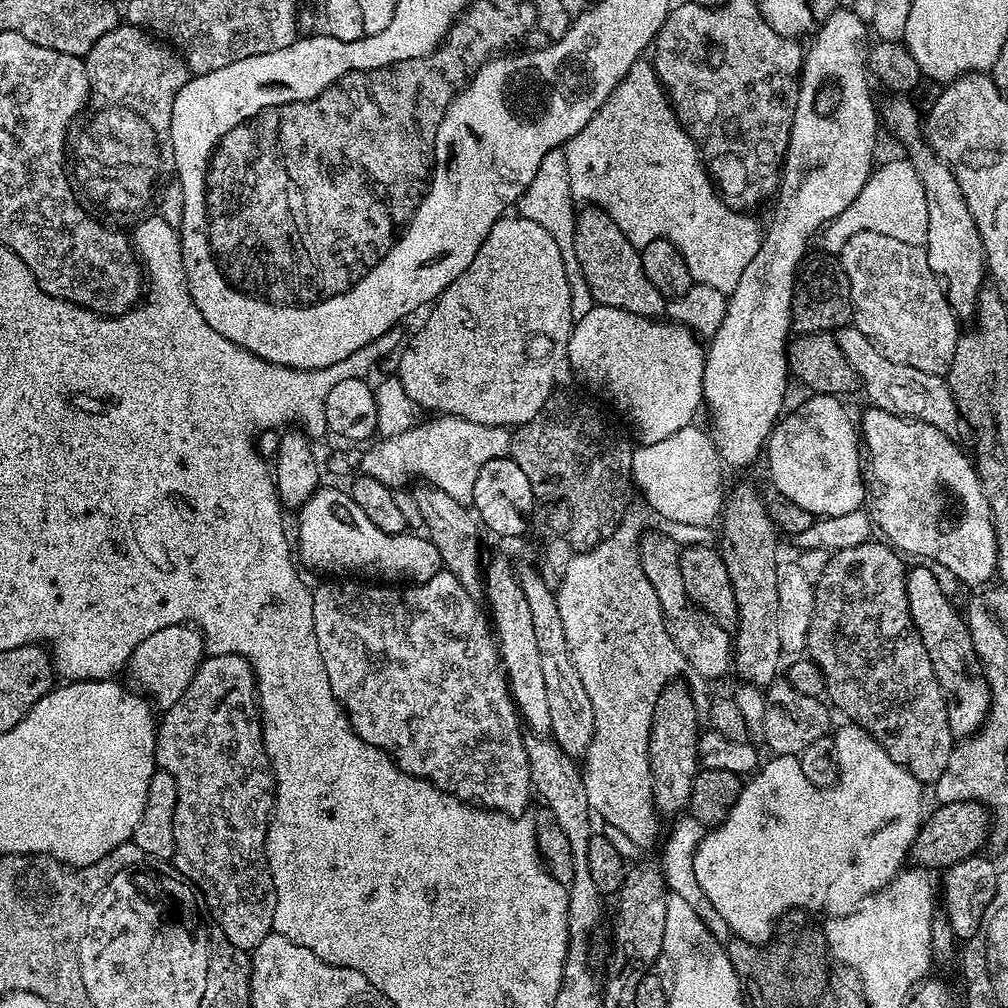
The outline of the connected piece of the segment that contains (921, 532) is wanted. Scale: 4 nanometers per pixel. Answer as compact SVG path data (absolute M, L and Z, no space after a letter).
M868 406L864 412L864 421L861 419L858 424L862 433L862 444L866 449L866 456L872 459L872 476L880 483L880 493L876 496L876 512L874 511L874 524L881 532L883 539L891 544L893 548L901 553L912 556L925 556L933 565L941 564L952 576L957 576L964 584L984 584L996 576L996 563L1000 557L1000 547L996 544L996 527L992 525L992 510L988 505L988 496L984 492L984 486L980 483L980 476L976 472L975 463L947 436L944 432L939 432L928 420L910 420L906 416L895 412L887 412L875 406Z

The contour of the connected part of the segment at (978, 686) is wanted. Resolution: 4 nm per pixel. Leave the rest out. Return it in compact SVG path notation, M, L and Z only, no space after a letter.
M913 567L910 572L908 595L912 606L912 619L920 629L920 637L924 639L924 645L930 654L930 662L934 666L938 682L950 697L952 703L948 709L950 730L953 737L963 738L979 732L985 716L988 715L990 703L988 678L984 674L978 644L972 641L972 632L968 629L967 622L960 617L959 610L944 593L939 578L931 572L933 569L928 568Z

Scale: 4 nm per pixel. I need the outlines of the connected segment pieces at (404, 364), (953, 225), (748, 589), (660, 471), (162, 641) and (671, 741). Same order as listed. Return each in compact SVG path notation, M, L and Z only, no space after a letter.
M505 214L500 217L498 222L494 222L490 234L486 234L482 246L478 246L478 254L474 254L474 262L470 262L468 269L458 278L454 278L454 282L450 282L450 286L446 286L442 295L436 297L430 308L432 313L425 318L424 325L413 336L411 333L410 339L403 345L402 351L399 353L400 373L398 373L398 379L400 385L406 390L406 394L412 399L412 403L421 409L429 408L432 414L460 416L470 422L509 430L515 429L518 424L530 422L530 418L534 418L534 414L538 414L538 410L542 410L546 398L552 396L554 391L552 383L556 380L556 363L559 360L563 361L568 351L574 317L572 314L572 284L570 279L568 280L567 267L569 268L569 265L565 261L558 242L554 242L554 238L549 232L542 230L542 226L538 226L538 222L530 222L530 218L519 214Z
M888 99L892 100L882 104L883 127L885 124L908 147L907 159L911 160L914 168L918 170L918 176L922 178L926 190L926 208L930 214L926 251L930 268L940 277L944 291L948 293L950 306L956 311L957 317L975 317L979 294L986 284L986 261L974 214L970 214L970 206L966 204L962 186L958 184L958 178L954 178L952 167L946 161L938 159L934 149L928 145L922 127L922 112L908 101L911 99Z
M740 484L728 496L728 505L723 505L722 520L724 516L724 525L720 528L720 544L718 543L718 551L720 557L726 562L726 570L730 574L730 582L734 586L734 596L738 602L738 622L734 629L734 672L737 672L741 677L741 681L747 684L754 684L757 688L767 689L768 685L773 680L777 679L780 668L780 659L782 659L782 641L780 627L778 626L778 570L776 569L778 557L776 557L776 536L778 537L778 529L776 523L770 518L768 508L764 505L764 498L761 489L755 488L752 484Z
M697 426L678 430L662 442L639 445L632 453L632 478L635 487L644 491L649 504L668 520L676 524L689 524L700 528L717 519L716 464L718 453L711 435Z
M192 624L162 626L162 630L154 630L150 638L142 638L142 642L134 646L126 665L126 673L137 684L135 687L163 713L170 710L178 698L182 698L182 690L190 686L205 655L204 633L199 628Z
M680 682L667 684L654 708L648 751L652 771L652 801L656 804L657 813L665 817L666 815L675 817L688 807L692 783L700 762L698 742L701 731L702 725L700 716L696 713L695 698L680 685Z

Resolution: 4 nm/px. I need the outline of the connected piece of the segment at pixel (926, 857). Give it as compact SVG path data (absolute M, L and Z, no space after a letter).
M959 800L940 804L937 812L923 817L918 834L912 843L910 860L917 868L947 870L966 858L977 855L988 840L990 812L978 800Z

